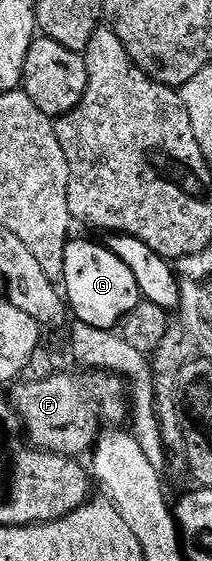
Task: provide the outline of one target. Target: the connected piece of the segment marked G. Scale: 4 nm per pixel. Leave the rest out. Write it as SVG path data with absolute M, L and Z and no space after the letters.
M76 239L65 244L63 257L63 295L68 310L77 314L76 322L97 327L100 331L116 328L121 318L143 301L135 276L105 245Z

